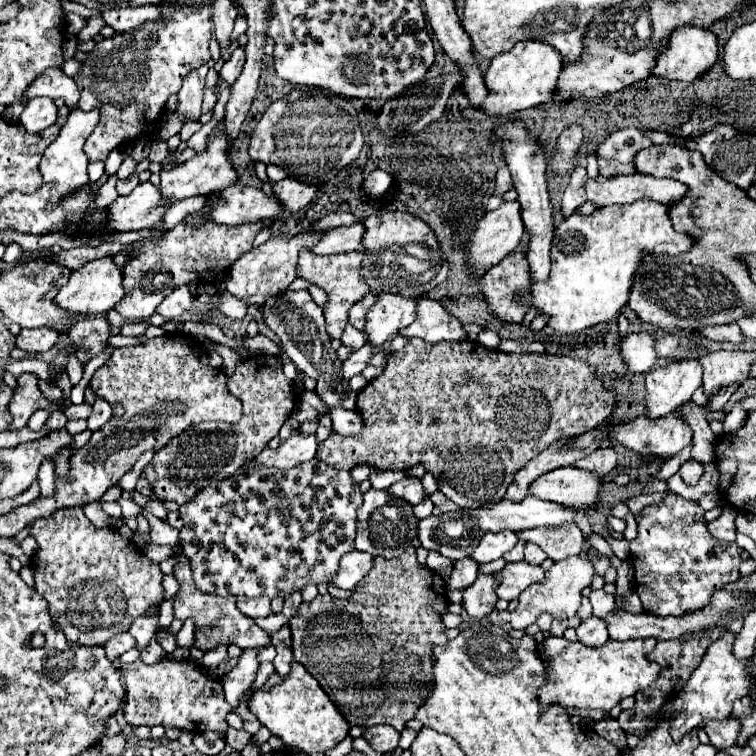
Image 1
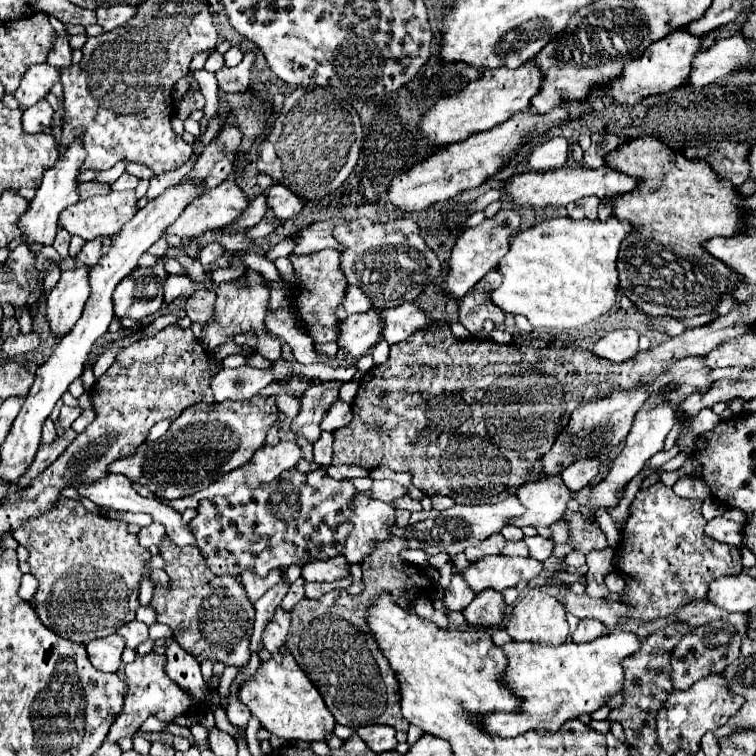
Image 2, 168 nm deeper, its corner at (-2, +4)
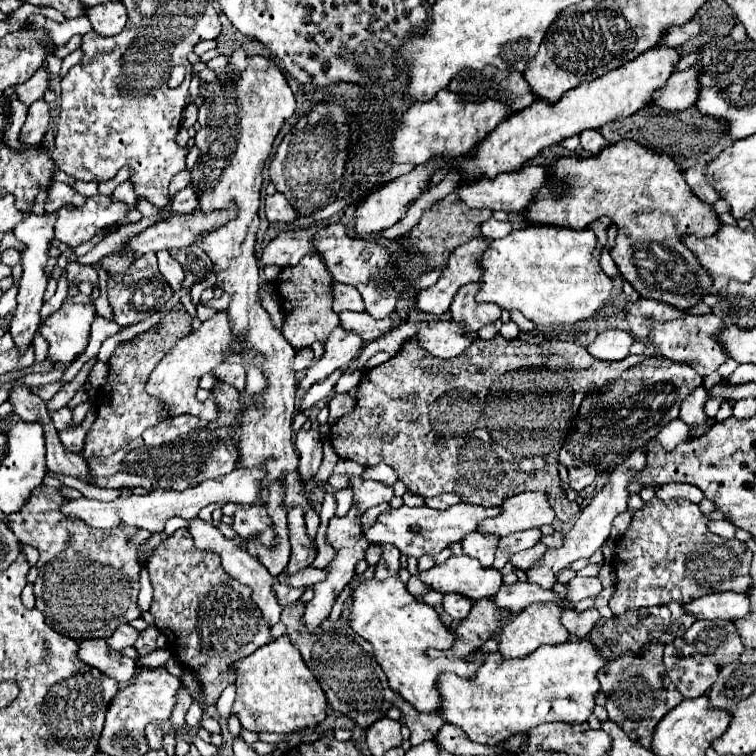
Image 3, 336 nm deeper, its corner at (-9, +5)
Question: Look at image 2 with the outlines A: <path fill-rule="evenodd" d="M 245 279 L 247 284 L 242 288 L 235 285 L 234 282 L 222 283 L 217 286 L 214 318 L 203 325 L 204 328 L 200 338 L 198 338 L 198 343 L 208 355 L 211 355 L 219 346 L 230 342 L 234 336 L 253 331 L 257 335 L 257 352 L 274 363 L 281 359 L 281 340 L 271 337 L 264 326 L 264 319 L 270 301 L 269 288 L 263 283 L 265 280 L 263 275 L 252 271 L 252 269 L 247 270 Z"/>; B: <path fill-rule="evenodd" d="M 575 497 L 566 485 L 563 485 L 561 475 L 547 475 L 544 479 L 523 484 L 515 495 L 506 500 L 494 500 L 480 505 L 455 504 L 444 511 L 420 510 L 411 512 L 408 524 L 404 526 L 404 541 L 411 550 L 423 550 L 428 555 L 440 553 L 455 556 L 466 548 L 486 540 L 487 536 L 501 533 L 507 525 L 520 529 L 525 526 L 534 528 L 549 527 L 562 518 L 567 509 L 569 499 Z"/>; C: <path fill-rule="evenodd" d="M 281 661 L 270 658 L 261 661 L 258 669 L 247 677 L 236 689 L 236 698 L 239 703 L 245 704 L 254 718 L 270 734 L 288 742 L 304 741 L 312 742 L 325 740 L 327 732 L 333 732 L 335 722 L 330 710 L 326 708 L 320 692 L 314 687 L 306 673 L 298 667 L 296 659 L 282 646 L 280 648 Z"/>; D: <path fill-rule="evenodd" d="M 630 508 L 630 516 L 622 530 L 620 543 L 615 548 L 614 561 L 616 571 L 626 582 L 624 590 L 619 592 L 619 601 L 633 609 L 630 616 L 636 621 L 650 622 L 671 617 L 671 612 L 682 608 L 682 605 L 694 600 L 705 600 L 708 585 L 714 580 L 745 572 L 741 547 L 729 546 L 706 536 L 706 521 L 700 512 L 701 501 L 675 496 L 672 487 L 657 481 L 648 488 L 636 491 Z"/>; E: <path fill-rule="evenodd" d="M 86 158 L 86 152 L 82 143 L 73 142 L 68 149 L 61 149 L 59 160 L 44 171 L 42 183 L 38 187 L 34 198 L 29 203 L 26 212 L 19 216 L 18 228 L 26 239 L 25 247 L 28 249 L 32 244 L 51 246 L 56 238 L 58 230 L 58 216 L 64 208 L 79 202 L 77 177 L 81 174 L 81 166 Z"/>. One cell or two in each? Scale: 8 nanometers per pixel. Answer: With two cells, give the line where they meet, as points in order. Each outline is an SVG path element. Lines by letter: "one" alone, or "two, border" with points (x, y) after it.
A: one
B: two, border (515, 494), (523, 510), (520, 515), (510, 517), (505, 522), (506, 525)
C: one
D: one
E: one

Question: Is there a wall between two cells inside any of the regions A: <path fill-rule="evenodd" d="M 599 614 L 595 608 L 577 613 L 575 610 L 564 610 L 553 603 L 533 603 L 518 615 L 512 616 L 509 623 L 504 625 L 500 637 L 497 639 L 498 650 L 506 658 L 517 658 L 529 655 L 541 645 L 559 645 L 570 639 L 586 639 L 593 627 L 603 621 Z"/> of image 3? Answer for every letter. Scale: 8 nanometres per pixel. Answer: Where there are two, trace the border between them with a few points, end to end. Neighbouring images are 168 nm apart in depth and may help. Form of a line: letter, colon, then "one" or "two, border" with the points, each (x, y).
A: two, border (564, 610), (560, 615), (560, 622), (571, 638)

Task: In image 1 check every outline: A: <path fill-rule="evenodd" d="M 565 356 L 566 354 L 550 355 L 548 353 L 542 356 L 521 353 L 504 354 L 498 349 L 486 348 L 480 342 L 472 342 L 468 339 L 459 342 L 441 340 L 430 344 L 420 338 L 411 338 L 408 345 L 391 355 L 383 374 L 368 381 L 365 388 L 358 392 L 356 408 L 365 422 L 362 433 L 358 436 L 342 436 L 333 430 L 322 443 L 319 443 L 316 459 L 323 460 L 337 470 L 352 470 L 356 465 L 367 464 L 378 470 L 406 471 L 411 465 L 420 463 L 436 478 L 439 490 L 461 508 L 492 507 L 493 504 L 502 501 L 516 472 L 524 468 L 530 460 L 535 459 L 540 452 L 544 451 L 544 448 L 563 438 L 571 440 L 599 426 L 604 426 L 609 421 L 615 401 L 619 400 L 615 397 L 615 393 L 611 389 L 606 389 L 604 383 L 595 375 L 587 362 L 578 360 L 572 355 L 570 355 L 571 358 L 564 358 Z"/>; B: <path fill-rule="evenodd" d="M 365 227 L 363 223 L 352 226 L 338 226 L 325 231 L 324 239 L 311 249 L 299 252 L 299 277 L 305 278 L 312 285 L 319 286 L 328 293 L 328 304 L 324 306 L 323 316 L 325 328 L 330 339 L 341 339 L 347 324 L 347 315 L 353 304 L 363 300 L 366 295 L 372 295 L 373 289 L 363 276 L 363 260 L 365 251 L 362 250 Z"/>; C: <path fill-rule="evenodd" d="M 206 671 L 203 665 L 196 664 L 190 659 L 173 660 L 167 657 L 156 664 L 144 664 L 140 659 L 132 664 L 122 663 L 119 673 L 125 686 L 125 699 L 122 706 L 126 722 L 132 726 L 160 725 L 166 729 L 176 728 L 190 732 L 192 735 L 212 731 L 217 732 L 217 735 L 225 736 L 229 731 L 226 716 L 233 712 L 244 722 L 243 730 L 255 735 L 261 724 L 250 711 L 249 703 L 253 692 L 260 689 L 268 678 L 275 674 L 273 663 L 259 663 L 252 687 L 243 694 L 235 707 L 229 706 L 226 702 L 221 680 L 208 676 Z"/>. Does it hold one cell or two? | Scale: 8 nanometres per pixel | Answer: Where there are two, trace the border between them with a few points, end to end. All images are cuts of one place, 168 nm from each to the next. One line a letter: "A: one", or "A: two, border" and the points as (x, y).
A: one
B: two, border (310, 249), (318, 254), (360, 249)
C: one

